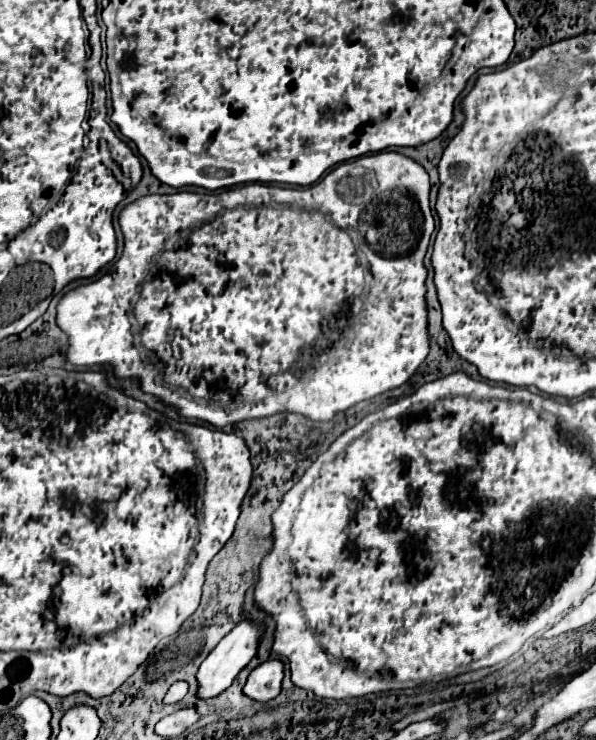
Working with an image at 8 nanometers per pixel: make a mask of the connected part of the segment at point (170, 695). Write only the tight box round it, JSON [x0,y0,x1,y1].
[163,681,187,703]

